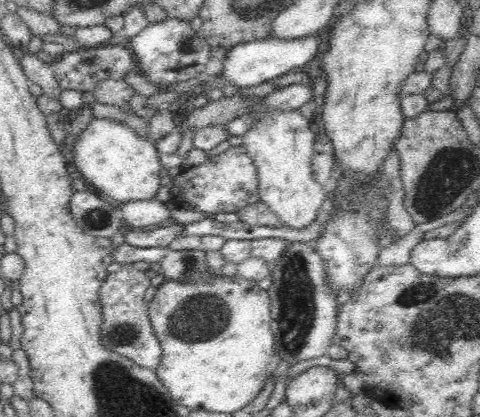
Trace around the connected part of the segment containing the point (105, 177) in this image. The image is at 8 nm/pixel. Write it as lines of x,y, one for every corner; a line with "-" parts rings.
93,117
74,145
73,161
78,171
90,182
91,190
106,202
119,207
130,202
151,200
160,190
163,175
159,154
148,138
136,133
126,123

